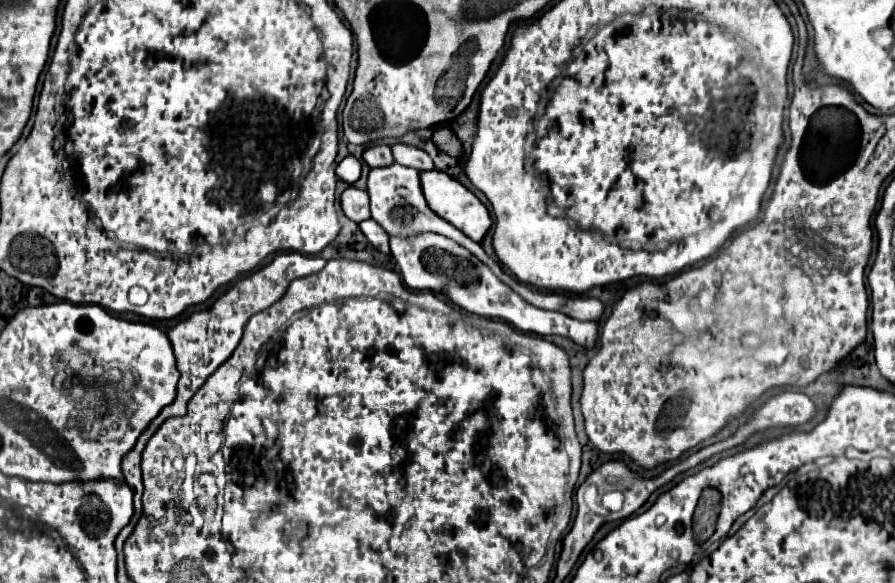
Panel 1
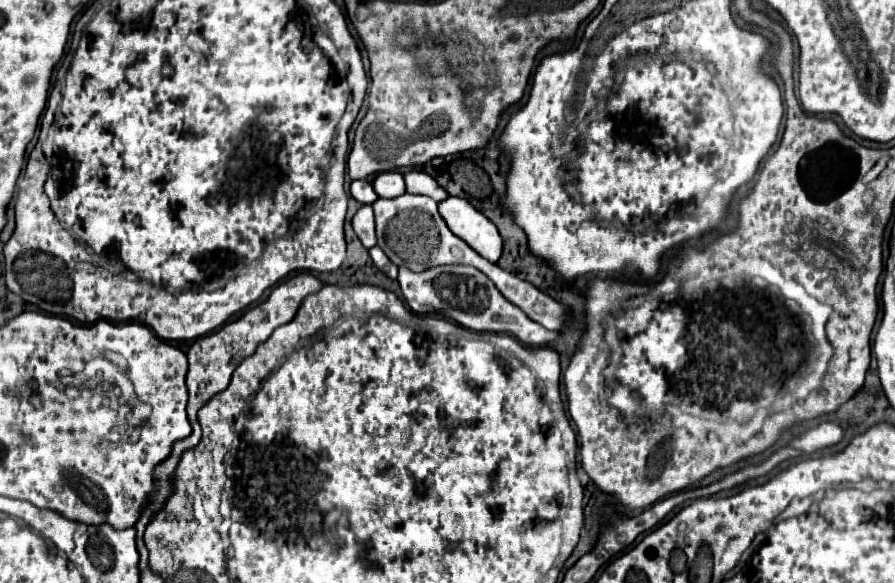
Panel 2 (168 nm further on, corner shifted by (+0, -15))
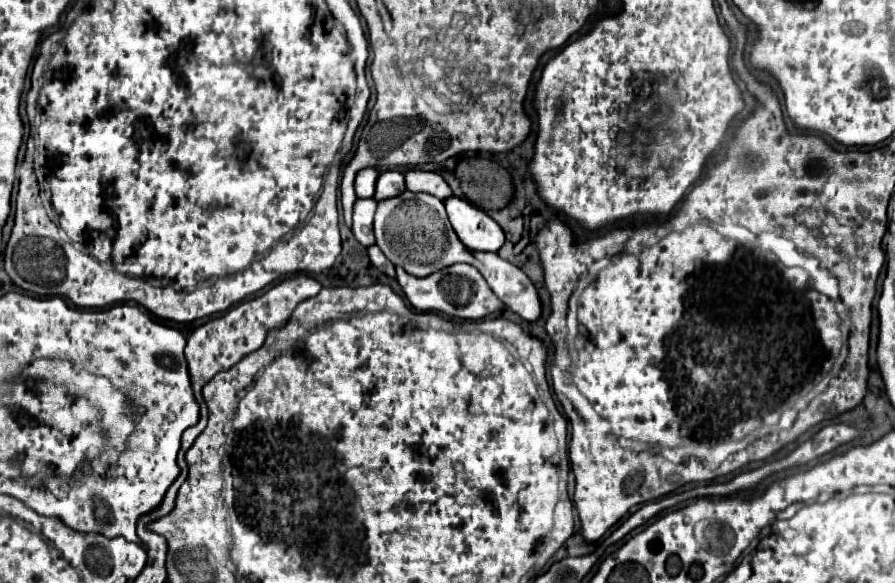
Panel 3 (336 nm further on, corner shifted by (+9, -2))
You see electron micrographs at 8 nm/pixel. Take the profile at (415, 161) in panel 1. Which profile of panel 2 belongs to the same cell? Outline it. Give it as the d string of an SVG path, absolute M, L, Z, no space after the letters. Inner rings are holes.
M410 171L404 175L406 181L406 191L414 195L426 195L432 197L434 201L444 201L448 199L448 193L424 171Z

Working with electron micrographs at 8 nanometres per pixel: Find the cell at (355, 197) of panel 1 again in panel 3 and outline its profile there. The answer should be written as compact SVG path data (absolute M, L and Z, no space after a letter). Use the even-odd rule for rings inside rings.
M359 198L353 204L353 234L355 238L363 244L363 246L371 246L375 244L371 226L373 226L373 214L375 214L375 200L373 198Z

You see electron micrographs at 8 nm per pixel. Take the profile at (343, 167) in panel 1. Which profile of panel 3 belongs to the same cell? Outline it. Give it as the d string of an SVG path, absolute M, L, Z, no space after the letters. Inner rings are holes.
M363 168L363 170L357 172L357 176L355 176L355 194L359 198L373 198L377 174L379 172L375 168Z

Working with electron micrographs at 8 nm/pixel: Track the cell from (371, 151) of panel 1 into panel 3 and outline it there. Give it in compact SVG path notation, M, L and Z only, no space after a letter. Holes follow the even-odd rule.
M383 170L379 172L377 184L375 184L375 200L379 198L393 198L395 194L401 194L405 190L405 180L399 170Z

